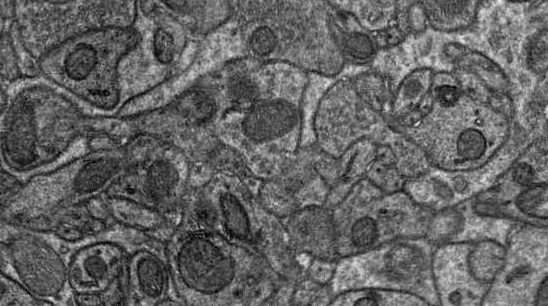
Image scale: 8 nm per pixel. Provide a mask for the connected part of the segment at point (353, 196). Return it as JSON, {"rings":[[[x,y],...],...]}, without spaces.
{"rings":[[[366,176],[331,210],[338,257],[362,253],[397,238],[425,237],[435,212],[415,203],[403,190],[385,193]]]}

